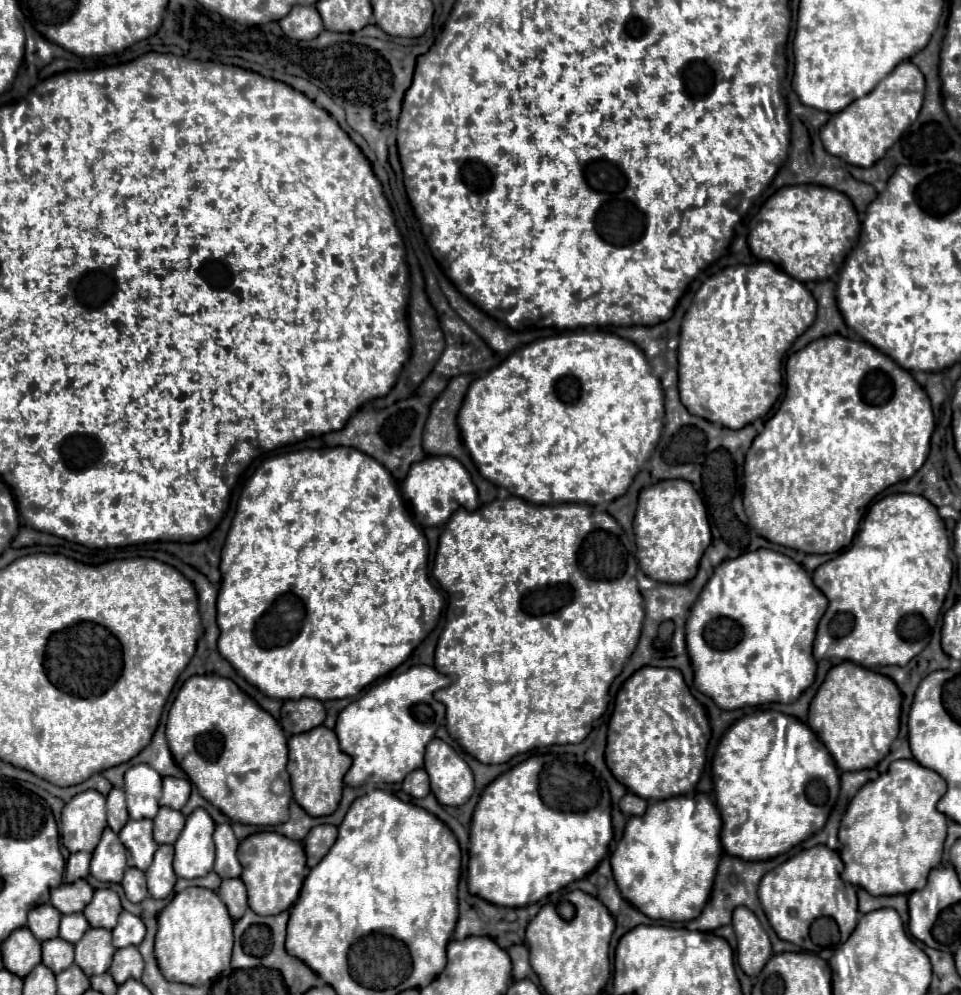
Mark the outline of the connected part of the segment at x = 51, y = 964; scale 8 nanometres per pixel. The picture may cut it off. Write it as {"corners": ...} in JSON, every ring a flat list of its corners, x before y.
{"corners":[[49,939,43,943,43,965,55,975,73,965,73,945,63,939]]}

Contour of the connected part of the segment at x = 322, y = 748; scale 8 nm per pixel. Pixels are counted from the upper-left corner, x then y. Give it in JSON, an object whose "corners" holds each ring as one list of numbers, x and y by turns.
{"corners":[[323,725,301,735,293,735,289,739,287,771,291,775,293,799,299,807,305,809,305,813,313,817,325,817,337,809,343,793,343,775,347,773,349,767,351,767,351,757,339,749,335,731]]}

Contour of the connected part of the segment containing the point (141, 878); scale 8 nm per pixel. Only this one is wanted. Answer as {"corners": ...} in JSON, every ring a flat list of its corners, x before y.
{"corners":[[127,869,125,877,121,881,125,895,131,903,141,903,147,897,147,887,145,887,145,873,137,871,137,869]]}

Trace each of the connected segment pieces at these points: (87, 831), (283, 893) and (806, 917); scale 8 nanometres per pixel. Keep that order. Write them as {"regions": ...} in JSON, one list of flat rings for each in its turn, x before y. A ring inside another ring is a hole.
{"regions":[[[83,791,63,807,59,825,61,843,71,853,93,853,105,827,105,797,97,791]],[[257,833,239,845,239,861,243,865,241,881,249,893,249,907,257,915,277,915,291,909,305,879,305,851,301,843,277,833]],[[817,845,791,857,777,869,769,871,765,879,761,879,759,901,779,939,801,945,803,939,809,937,809,929,815,919,831,917,839,925,839,943,847,941,857,925,860,913,856,888,849,883,843,883,839,875,843,869,844,864,837,851,831,851,825,845],[789,911,795,911,797,915,791,917]]]}

